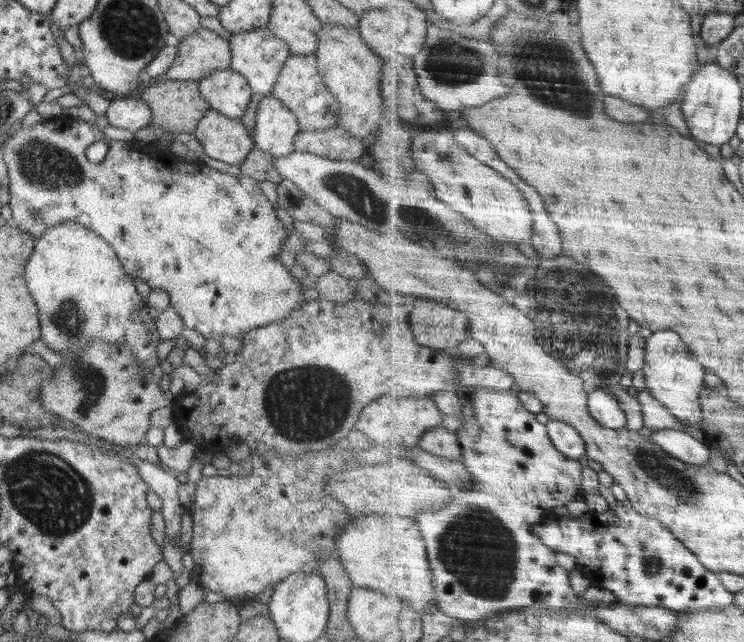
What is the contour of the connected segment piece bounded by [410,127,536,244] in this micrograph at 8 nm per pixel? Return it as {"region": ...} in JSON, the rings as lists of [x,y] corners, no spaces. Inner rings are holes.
{"region":[[[416,127],[410,162],[417,170],[430,175],[438,197],[457,212],[470,218],[477,228],[502,242],[522,244],[534,238],[534,216],[524,192],[498,169],[482,162],[458,142],[455,130],[421,132]]]}

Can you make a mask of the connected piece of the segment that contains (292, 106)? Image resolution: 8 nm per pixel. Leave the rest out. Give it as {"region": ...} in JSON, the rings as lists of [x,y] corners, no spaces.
{"region":[[[291,54],[285,60],[284,66],[282,66],[282,70],[274,82],[271,94],[282,101],[296,115],[300,131],[332,128],[343,119],[339,112],[338,100],[332,91],[328,90],[322,80],[322,75],[318,72],[316,54]]]}

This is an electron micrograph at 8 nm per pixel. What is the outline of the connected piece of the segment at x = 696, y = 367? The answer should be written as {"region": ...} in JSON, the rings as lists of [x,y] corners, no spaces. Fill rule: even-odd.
{"region":[[[674,330],[656,332],[647,341],[645,364],[643,370],[650,392],[661,400],[674,416],[682,419],[684,424],[705,430],[704,410],[700,404],[700,394],[706,384],[706,366],[690,354],[682,336]]]}

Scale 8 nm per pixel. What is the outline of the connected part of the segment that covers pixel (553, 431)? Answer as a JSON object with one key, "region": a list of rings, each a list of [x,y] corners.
{"region":[[[550,420],[547,424],[550,436],[560,452],[564,452],[570,458],[580,460],[587,454],[587,442],[584,440],[580,430],[568,422],[562,420]]]}

